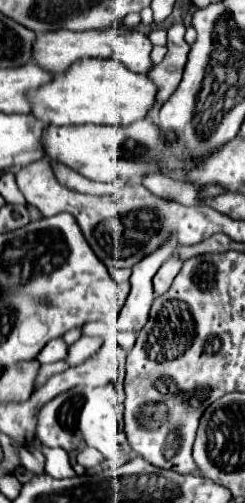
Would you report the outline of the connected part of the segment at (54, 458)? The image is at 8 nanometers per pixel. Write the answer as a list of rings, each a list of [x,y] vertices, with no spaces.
[[[36,441],[34,447],[42,451],[46,456],[46,473],[52,477],[74,477],[74,469],[70,465],[70,457],[68,453],[64,453],[62,448],[48,448]]]

